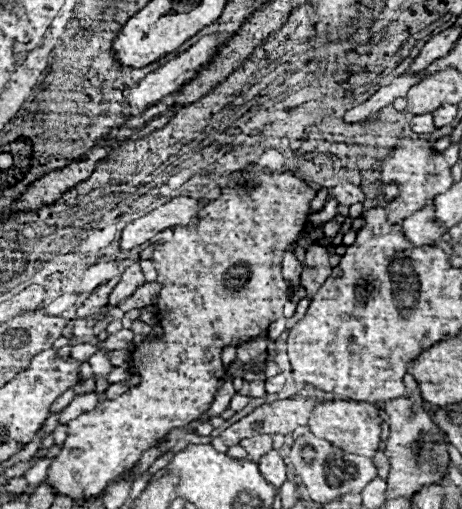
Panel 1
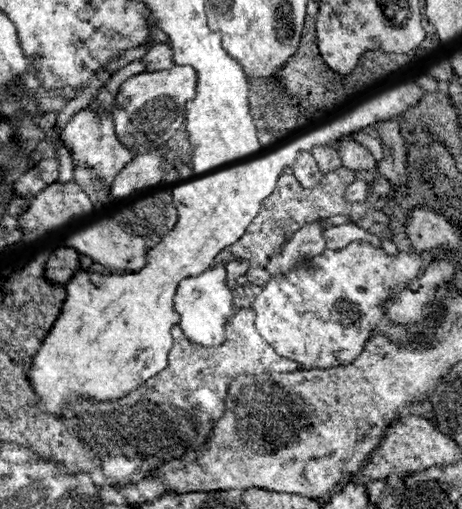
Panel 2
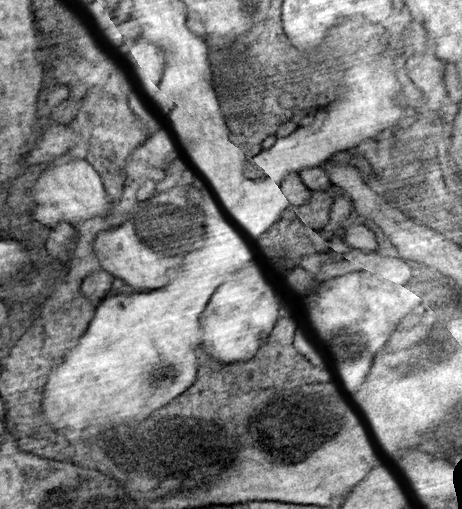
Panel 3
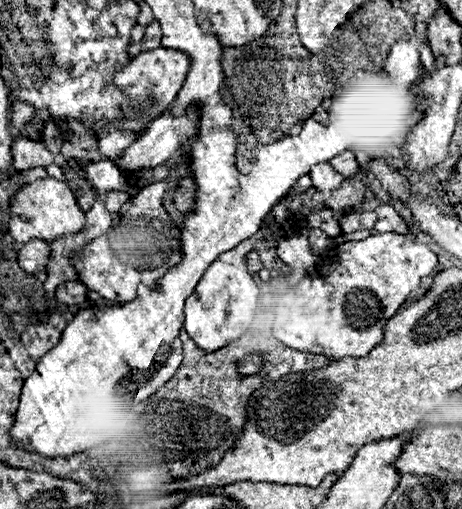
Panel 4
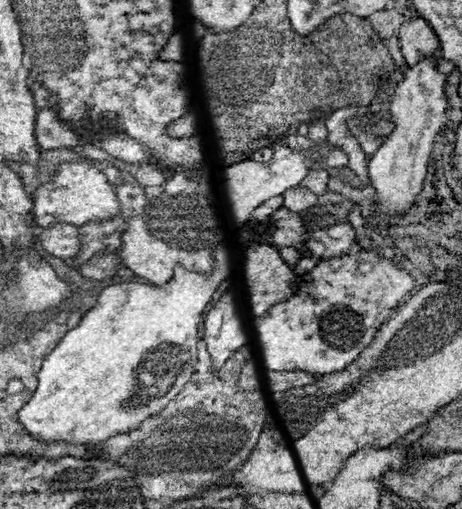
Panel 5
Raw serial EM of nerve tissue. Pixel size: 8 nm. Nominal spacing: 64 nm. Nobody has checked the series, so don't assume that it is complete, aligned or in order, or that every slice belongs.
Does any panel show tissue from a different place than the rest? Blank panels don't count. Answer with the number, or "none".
1

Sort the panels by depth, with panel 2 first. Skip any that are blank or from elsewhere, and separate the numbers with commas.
2, 3, 4, 5

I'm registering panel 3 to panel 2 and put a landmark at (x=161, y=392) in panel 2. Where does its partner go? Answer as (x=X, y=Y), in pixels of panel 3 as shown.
(x=188, y=408)

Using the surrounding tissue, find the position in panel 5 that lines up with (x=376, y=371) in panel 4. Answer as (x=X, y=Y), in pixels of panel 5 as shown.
(x=354, y=390)

